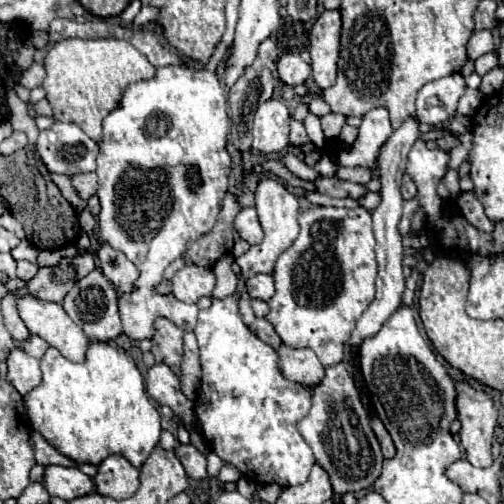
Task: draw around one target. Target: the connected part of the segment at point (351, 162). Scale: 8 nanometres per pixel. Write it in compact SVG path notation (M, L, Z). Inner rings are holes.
M372 108L368 114L362 116L358 140L354 142L350 152L344 152L344 160L340 160L340 154L336 162L340 166L376 166L376 156L380 146L388 140L392 134L392 124L386 108Z

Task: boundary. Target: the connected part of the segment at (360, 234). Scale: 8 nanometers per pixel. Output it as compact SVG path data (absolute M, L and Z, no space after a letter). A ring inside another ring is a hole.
M316 206L304 210L298 222L300 222L298 238L276 260L276 268L274 268L276 294L268 300L270 312L266 314L266 320L274 326L276 334L282 338L286 346L290 348L310 346L324 366L334 366L340 362L344 342L346 338L350 338L358 318L374 300L374 282L376 282L378 264L374 256L376 242L372 234L372 218L370 212L362 206L356 210Z

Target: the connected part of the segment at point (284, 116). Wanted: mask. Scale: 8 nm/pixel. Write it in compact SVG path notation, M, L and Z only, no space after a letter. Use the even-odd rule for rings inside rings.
M268 100L258 106L252 122L252 148L262 154L282 152L288 146L288 106L282 100Z

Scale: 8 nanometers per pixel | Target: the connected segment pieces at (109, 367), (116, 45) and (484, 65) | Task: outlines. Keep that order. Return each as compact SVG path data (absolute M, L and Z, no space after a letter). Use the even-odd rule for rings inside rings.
M88 340L84 362L70 362L56 348L48 348L40 368L44 376L40 386L24 396L36 432L78 464L98 466L110 454L126 456L136 468L144 464L160 440L160 414L144 390L140 370L120 346Z
M68 38L56 42L48 50L44 70L44 90L54 110L54 120L78 124L96 142L102 140L104 116L118 106L124 88L132 82L148 80L156 72L156 68L136 46L120 38Z
M492 50L492 52L488 52L488 54L484 54L484 56L480 56L476 62L476 74L478 76L484 76L486 72L490 72L496 64L498 64L498 56L496 56L496 50Z

